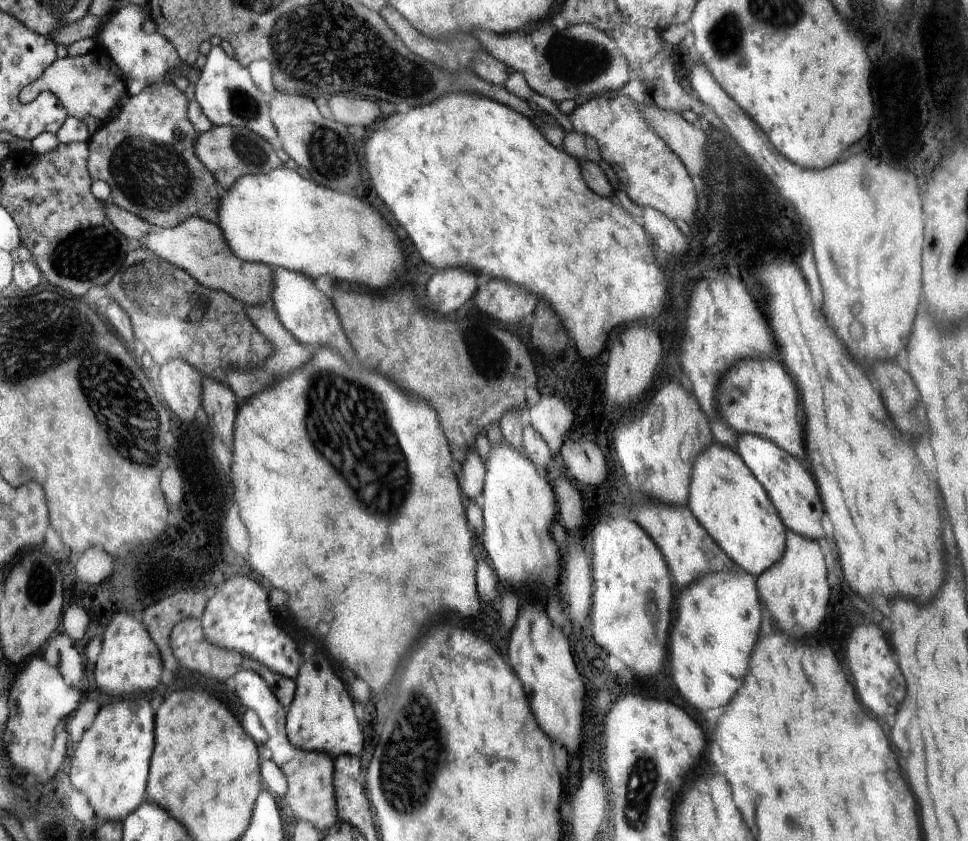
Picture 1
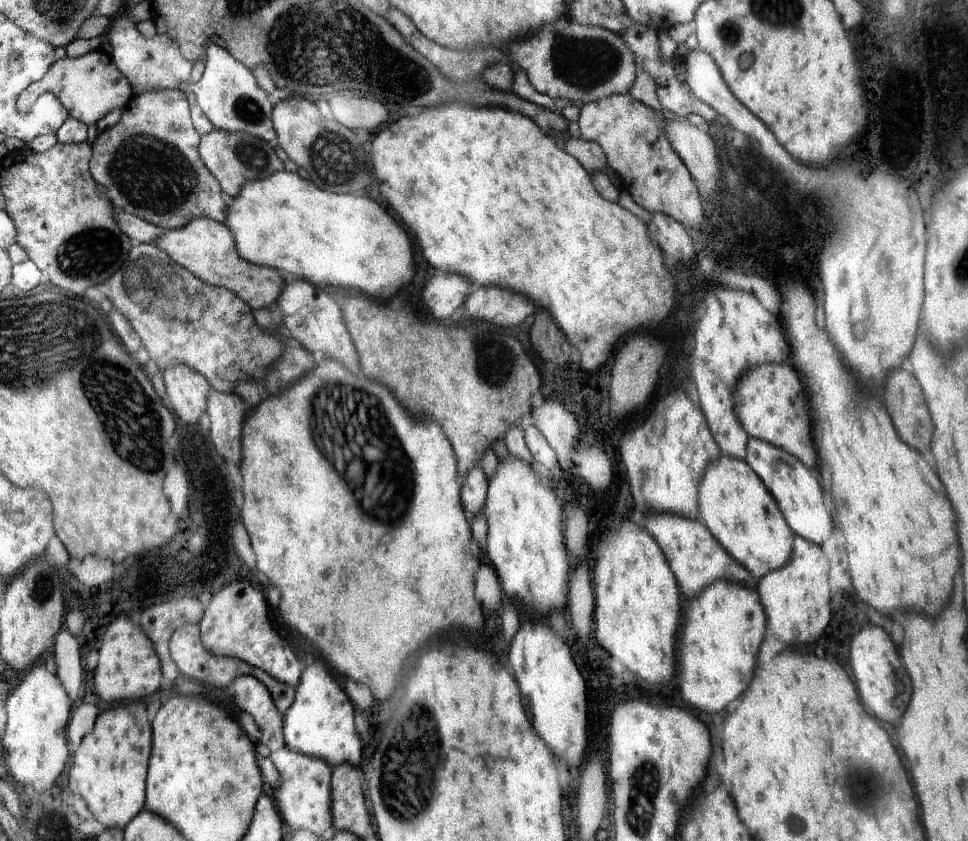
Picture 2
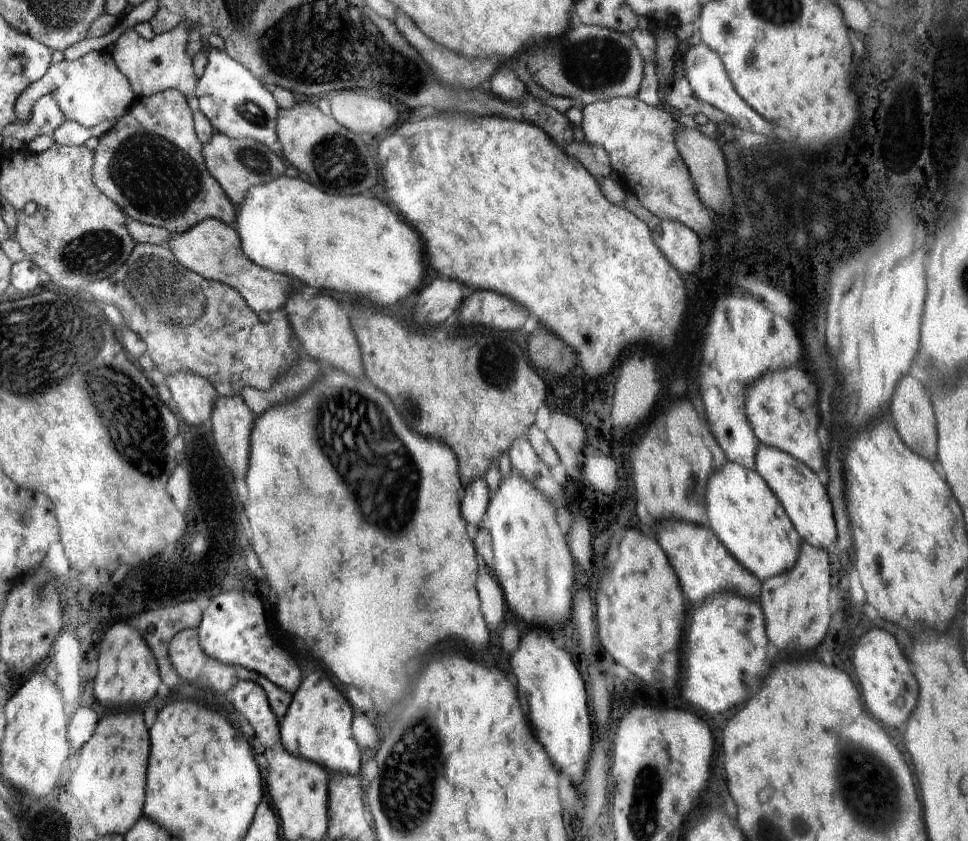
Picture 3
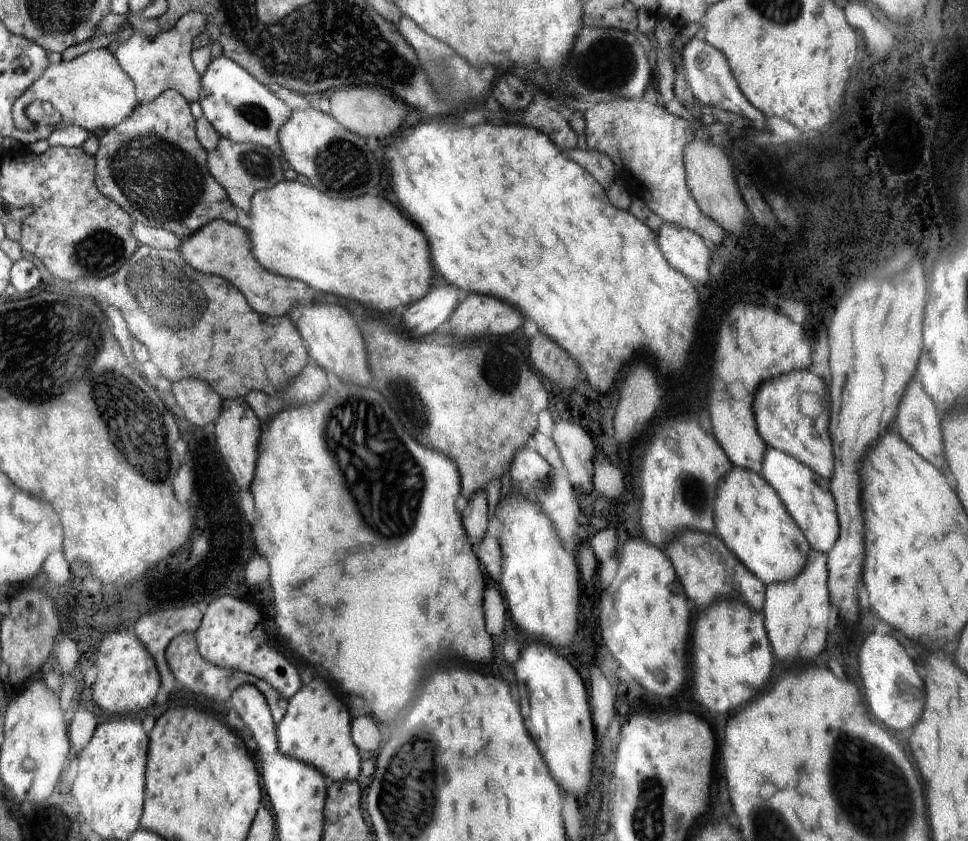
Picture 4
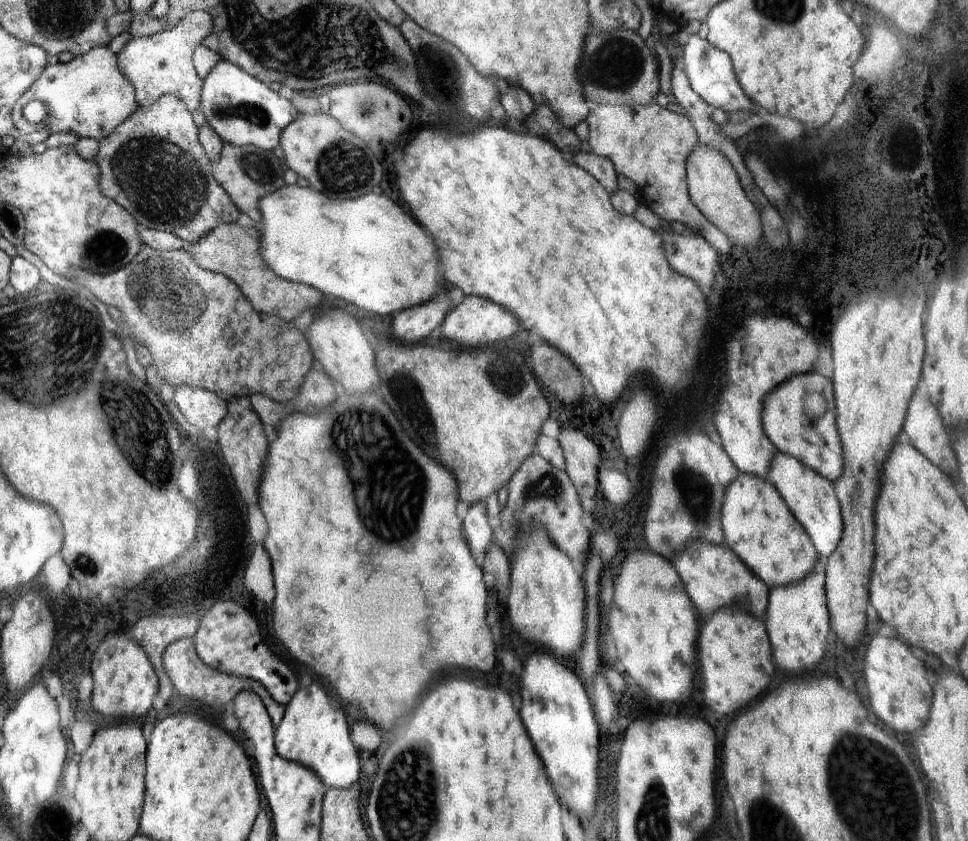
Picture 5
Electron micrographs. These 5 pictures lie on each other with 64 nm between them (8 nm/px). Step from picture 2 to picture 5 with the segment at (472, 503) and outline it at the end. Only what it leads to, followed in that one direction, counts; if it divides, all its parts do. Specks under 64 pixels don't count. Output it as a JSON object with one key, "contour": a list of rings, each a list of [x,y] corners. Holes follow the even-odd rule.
{"contour":[[[485,503],[471,504],[464,518],[464,534],[474,558],[484,558],[492,548],[493,530],[488,525]]]}

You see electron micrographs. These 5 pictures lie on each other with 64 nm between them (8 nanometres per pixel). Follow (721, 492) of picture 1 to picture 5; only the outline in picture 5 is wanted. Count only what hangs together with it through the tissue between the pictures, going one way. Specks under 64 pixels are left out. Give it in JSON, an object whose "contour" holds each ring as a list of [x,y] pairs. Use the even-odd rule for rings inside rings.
{"contour":[[[740,473],[728,484],[720,516],[725,544],[770,588],[802,580],[819,561],[818,552],[770,480]]]}

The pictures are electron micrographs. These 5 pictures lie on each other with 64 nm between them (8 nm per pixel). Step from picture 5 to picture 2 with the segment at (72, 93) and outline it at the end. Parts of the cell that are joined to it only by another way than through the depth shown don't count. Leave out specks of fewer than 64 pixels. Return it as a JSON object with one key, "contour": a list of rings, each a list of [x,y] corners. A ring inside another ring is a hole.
{"contour":[[[103,48],[89,52],[80,58],[63,57],[56,60],[40,80],[32,82],[20,92],[16,104],[18,110],[28,114],[40,96],[44,94],[57,96],[60,104],[67,108],[69,116],[76,118],[88,127],[96,124],[112,110],[126,107],[134,96],[134,90],[127,77],[120,72],[109,51]]]}

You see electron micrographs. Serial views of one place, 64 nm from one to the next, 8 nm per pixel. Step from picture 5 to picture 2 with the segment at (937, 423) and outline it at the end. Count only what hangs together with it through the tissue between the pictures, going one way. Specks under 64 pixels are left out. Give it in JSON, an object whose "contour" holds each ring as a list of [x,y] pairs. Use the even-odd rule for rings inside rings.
{"contour":[[[896,368],[896,372],[892,372],[892,376],[888,376],[888,380],[886,380],[886,384],[882,388],[882,396],[884,396],[886,410],[892,416],[900,438],[916,450],[928,448],[930,438],[932,438],[932,420],[930,420],[930,414],[928,414],[928,408],[926,408],[926,402],[924,402],[924,396],[922,396],[922,390],[920,390],[916,378],[910,376],[908,372]]]}

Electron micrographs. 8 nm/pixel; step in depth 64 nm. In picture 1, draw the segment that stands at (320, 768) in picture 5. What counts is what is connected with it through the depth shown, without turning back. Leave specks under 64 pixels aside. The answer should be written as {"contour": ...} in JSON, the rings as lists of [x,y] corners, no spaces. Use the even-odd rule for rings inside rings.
{"contour":[[[316,652],[296,678],[296,696],[286,714],[286,736],[294,748],[306,752],[320,752],[332,759],[364,750],[362,728],[354,714],[354,700],[346,684],[326,664],[326,658]]]}

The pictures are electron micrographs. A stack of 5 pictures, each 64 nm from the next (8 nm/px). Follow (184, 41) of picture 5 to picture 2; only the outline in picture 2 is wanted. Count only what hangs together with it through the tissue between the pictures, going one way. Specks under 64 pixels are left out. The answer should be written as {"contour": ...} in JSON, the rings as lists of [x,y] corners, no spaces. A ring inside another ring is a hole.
{"contour":[[[128,13],[113,18],[107,31],[106,49],[120,72],[130,81],[134,96],[140,96],[148,90],[176,90],[180,83],[190,83],[193,64],[183,56],[176,40],[172,40],[170,36],[144,38],[138,32],[136,24],[128,18]]]}

